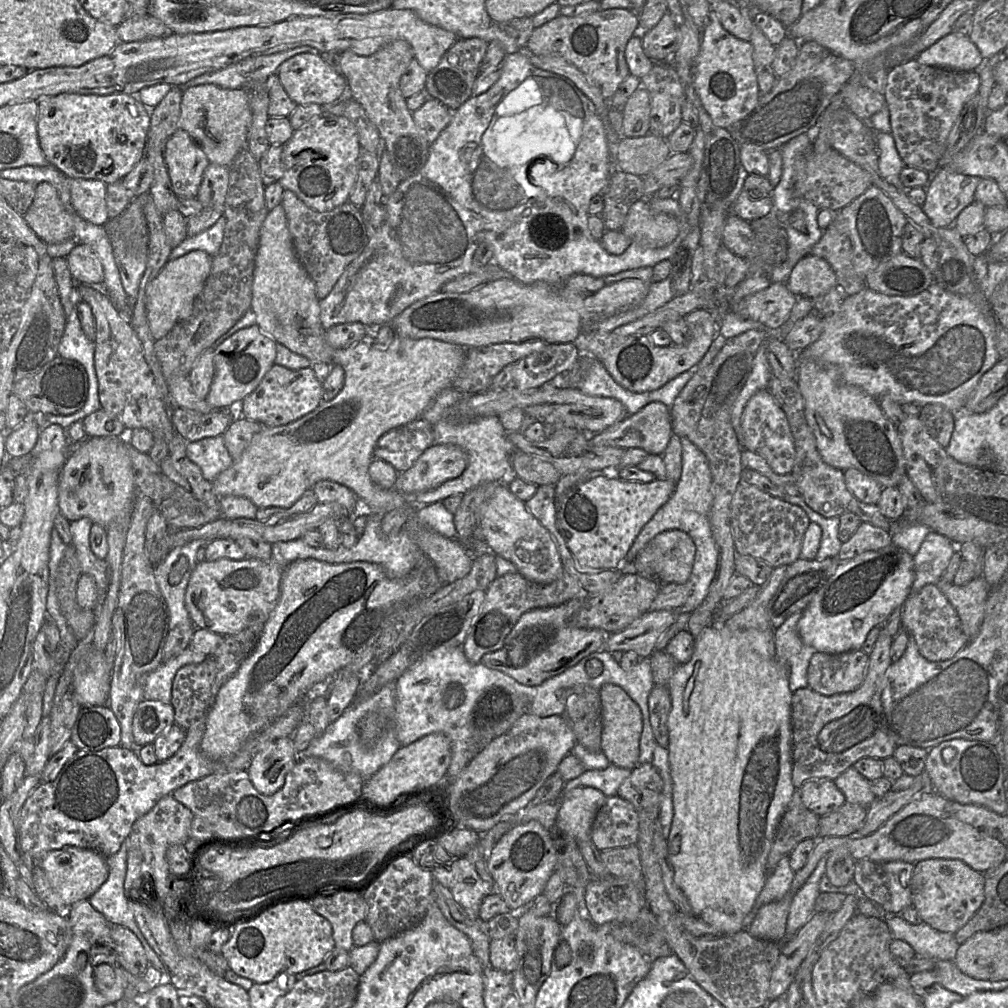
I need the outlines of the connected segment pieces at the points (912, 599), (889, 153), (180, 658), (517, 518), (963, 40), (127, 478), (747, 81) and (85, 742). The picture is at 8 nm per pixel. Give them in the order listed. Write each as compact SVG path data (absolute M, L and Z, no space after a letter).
M927 584L906 599L902 606L902 628L915 639L920 654L931 662L952 658L968 643L956 610L936 584Z
M875 132L878 147L879 173L891 185L905 190L901 180L901 170L906 166L901 159L891 133Z
M185 649L170 660L163 661L144 681L143 699L171 703L172 684L177 671L186 665L203 662L208 656Z
M506 484L499 485L483 505L481 532L492 553L512 562L517 572L532 582L548 584L564 573L552 536Z
M951 32L916 58L919 63L958 71L978 71L985 62L969 36Z
M85 437L68 456L58 482L59 513L69 522L89 518L107 527L125 510L134 508L136 487L124 437Z
M712 11L701 31L700 51L693 76L693 86L713 123L727 129L745 118L756 107L760 95L753 62L753 46L728 32Z
M81 706L70 741L79 750L102 750L121 745L121 728L109 706Z

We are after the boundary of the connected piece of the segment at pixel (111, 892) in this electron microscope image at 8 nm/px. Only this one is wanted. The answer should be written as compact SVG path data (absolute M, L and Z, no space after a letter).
M129 836L124 840L117 853L106 858L108 876L100 888L89 897L92 907L103 914L111 923L128 928L142 943L150 965L155 966L163 973L164 982L169 982L166 968L152 949L136 924L133 912L129 907L124 892L126 876L126 859L129 845Z

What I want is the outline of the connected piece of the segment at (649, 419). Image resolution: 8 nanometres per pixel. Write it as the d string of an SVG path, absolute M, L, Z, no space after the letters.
M651 402L634 414L609 426L597 434L592 434L591 443L620 449L639 448L649 455L663 455L673 436L669 409L660 402Z

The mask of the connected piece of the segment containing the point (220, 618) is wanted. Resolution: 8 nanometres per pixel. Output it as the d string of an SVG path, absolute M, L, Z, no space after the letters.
M221 558L198 562L185 593L185 605L191 621L200 629L222 636L242 631L255 617L266 623L280 596L283 568L272 558L267 561Z

